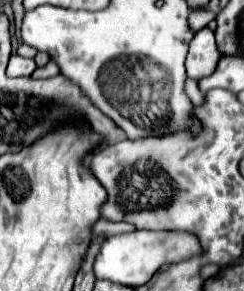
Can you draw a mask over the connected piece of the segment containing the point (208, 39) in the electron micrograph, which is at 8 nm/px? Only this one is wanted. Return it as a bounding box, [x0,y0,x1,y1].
[186,28,220,80]

